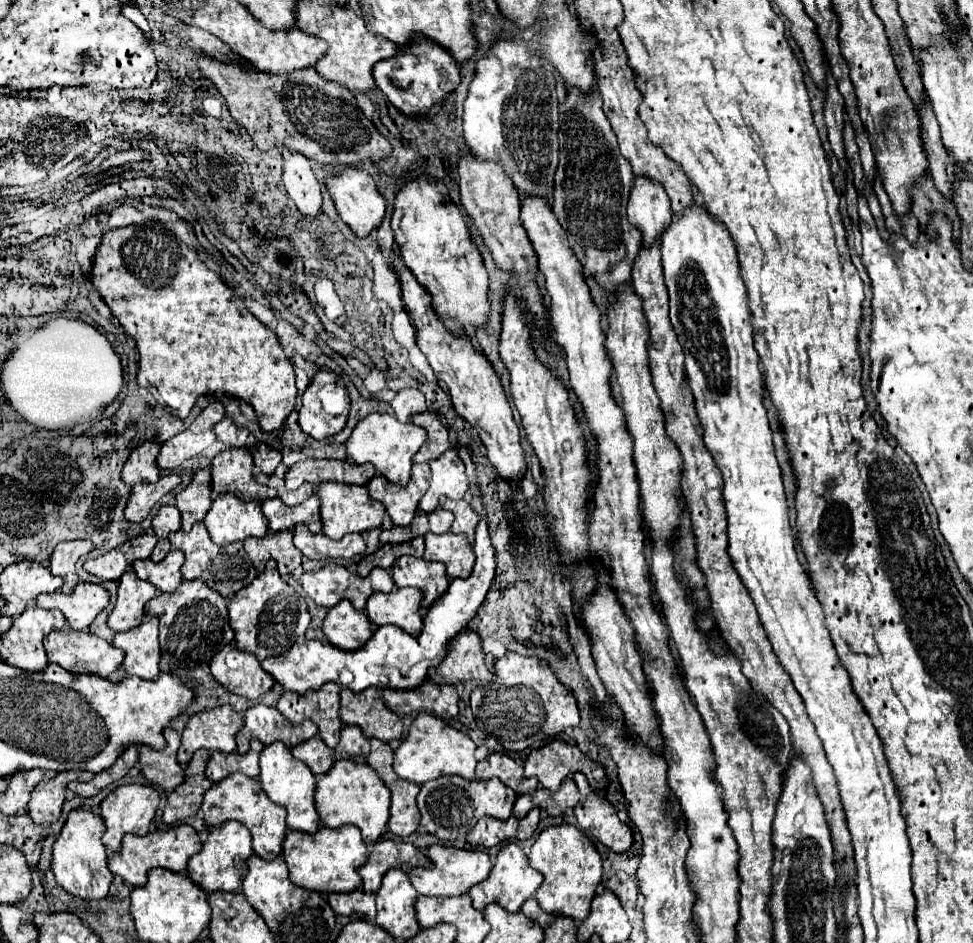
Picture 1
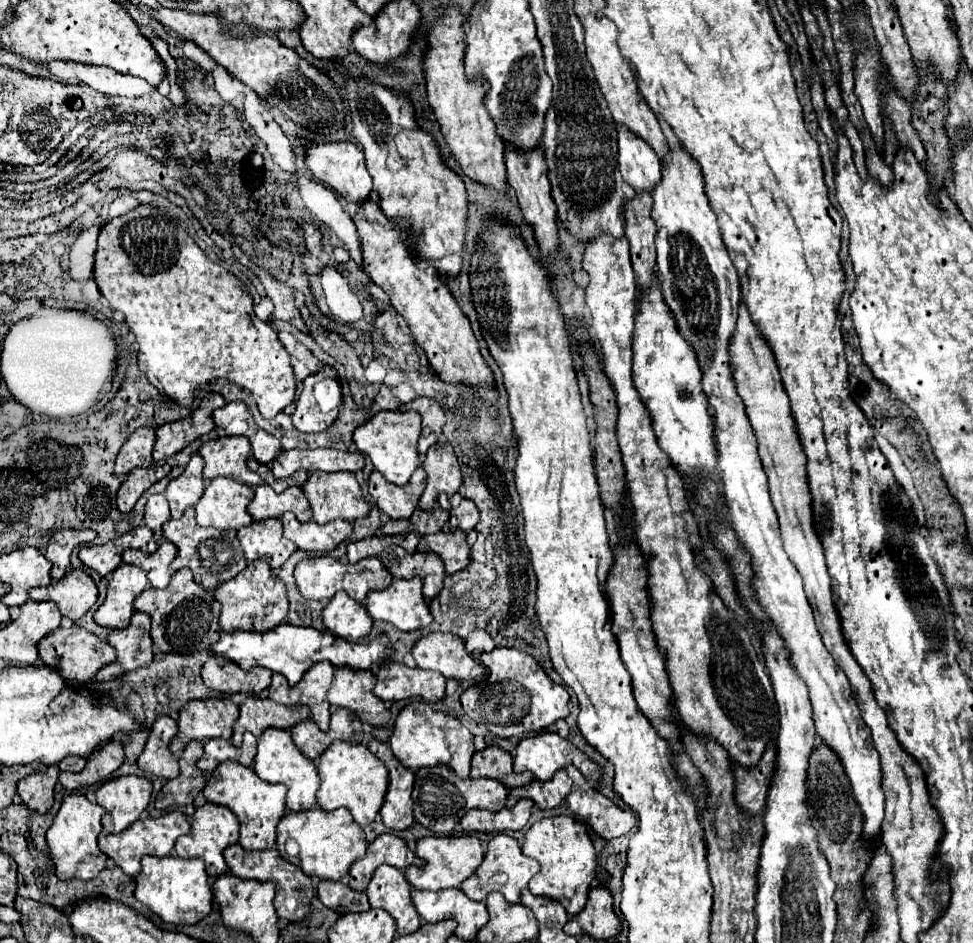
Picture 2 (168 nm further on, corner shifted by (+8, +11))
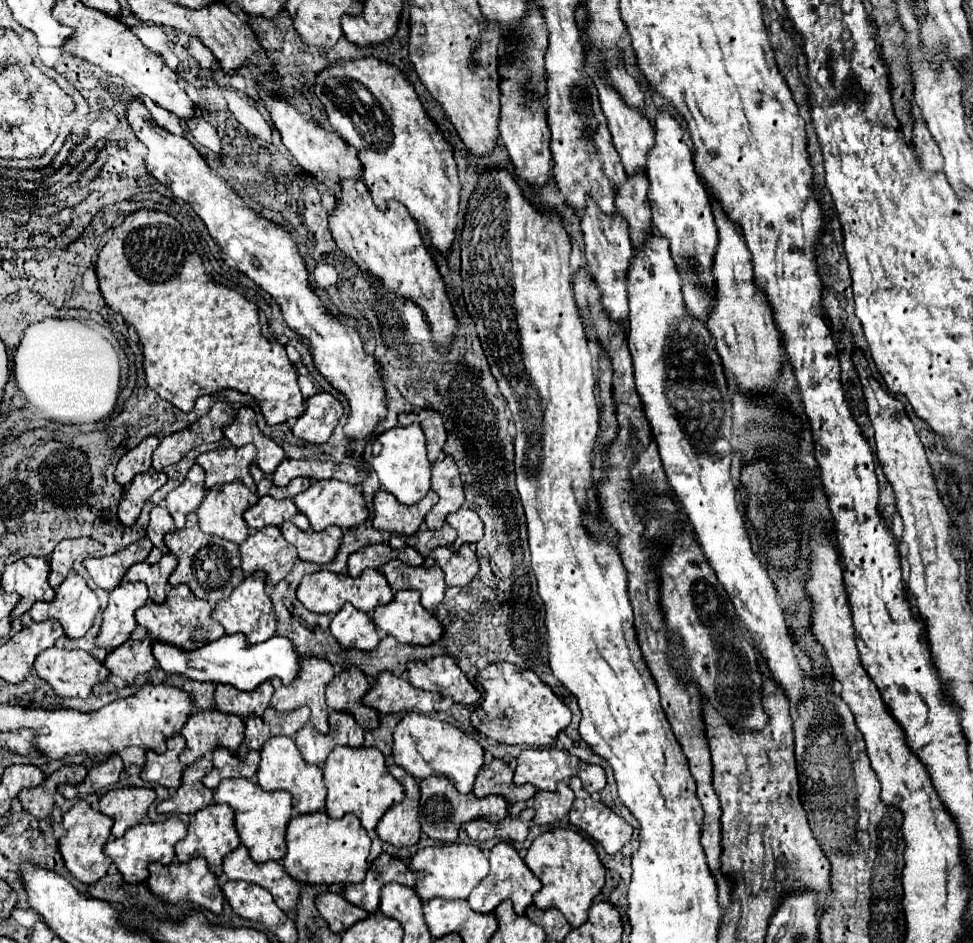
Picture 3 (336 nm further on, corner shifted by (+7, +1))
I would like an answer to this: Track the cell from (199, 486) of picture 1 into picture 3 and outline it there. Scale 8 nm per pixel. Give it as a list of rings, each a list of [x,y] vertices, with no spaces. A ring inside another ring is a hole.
[[[194,465],[188,471],[184,483],[166,495],[166,507],[168,507],[168,511],[176,523],[176,529],[184,527],[186,515],[196,511],[204,497],[206,497],[204,469],[200,469],[200,465]]]

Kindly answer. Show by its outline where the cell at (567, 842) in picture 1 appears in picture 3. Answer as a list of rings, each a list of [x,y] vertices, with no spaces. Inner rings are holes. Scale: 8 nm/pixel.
[[[552,829],[534,839],[524,861],[530,867],[530,871],[542,881],[542,889],[536,893],[534,905],[538,909],[556,907],[564,913],[572,927],[580,927],[588,917],[588,909],[592,907],[594,897],[604,887],[606,875],[606,869],[602,867],[592,843],[578,831]]]

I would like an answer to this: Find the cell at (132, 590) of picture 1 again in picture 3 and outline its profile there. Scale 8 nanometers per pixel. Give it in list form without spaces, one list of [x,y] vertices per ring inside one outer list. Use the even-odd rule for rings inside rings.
[[[124,581],[110,593],[108,607],[102,613],[102,627],[96,645],[102,649],[116,649],[130,639],[136,627],[134,611],[148,603],[148,589],[144,583]]]

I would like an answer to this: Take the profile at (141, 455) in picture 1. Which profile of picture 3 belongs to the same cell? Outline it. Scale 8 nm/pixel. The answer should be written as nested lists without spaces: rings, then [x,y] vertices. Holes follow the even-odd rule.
[[[150,435],[146,437],[138,447],[130,449],[118,463],[116,467],[116,481],[124,487],[132,481],[134,475],[138,473],[144,473],[150,469],[150,459],[152,459],[152,453],[154,449],[158,447],[158,437],[156,435]]]

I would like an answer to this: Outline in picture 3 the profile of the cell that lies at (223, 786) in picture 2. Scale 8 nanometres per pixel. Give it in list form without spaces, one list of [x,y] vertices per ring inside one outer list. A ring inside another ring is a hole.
[[[228,779],[220,781],[214,791],[216,803],[228,803],[234,809],[236,829],[242,843],[248,847],[250,857],[258,863],[280,861],[286,855],[286,825],[292,817],[292,795],[284,791],[264,791],[252,779]]]

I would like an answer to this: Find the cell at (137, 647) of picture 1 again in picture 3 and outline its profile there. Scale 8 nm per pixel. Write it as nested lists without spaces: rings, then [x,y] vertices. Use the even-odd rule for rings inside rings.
[[[146,635],[144,639],[128,639],[120,649],[112,649],[104,661],[110,671],[108,681],[116,687],[132,685],[136,675],[148,673],[156,659],[152,657],[153,637]]]

